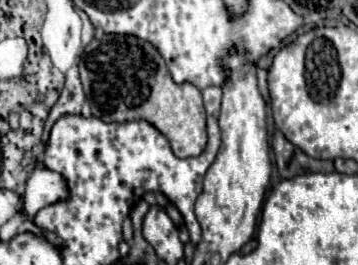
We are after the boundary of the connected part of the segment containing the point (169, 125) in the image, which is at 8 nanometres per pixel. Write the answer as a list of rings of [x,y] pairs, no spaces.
[[[123,34],[93,38],[85,48],[79,74],[95,116],[105,122],[127,122],[139,118],[151,122],[163,136],[167,136],[177,158],[199,156],[203,152],[207,130],[201,90],[187,82],[175,84],[165,60],[151,42]]]

